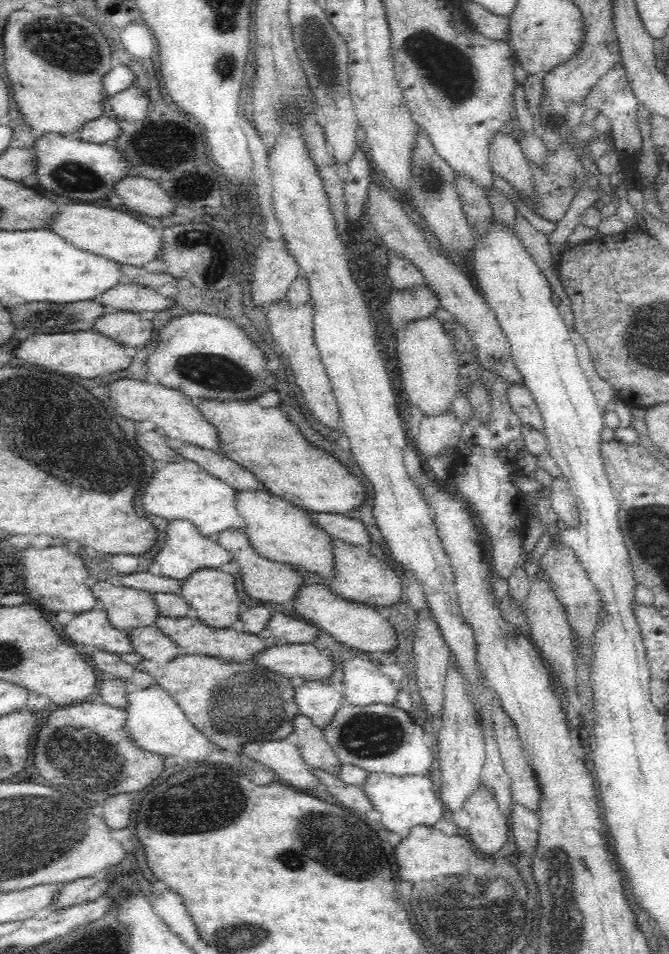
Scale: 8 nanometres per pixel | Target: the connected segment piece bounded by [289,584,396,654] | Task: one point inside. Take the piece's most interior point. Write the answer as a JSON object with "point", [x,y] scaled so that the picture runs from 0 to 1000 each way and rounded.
{"point":[535,655]}

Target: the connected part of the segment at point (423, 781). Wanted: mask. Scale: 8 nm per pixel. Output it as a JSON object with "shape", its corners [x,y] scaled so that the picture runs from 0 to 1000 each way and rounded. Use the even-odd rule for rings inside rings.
{"shape":[[[552,810],[547,820],[538,824],[550,833],[559,848],[570,853],[570,861],[562,866],[575,872],[592,872],[598,877],[607,878],[616,867],[637,865],[646,867],[653,860],[661,857],[664,842],[655,836],[655,830],[649,828],[646,816],[638,811],[592,813],[580,810]]]}

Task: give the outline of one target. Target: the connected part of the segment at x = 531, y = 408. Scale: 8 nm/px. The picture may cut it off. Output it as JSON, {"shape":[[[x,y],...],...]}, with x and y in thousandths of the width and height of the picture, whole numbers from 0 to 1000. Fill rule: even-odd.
{"shape":[[[770,400],[762,401],[758,415],[765,429],[777,437],[782,445],[792,445],[809,454],[813,453],[813,441],[810,441],[807,429],[795,412],[785,405]]]}

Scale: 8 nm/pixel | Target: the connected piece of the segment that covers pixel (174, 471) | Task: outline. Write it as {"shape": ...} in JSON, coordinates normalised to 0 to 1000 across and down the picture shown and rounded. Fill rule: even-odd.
{"shape":[[[269,480],[238,486],[227,505],[212,516],[212,530],[224,540],[242,542],[251,547],[284,545],[302,561],[315,564],[341,553],[368,553],[369,547],[354,534],[353,516],[345,508],[317,499],[293,484]]]}

